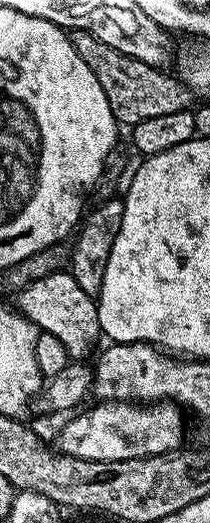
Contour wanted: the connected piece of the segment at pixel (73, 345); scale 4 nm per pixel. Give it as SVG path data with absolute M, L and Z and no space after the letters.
M59 270L36 279L19 291L16 303L19 313L25 315L39 331L56 338L73 361L89 359L94 346L102 338L98 303L93 295L84 291L69 271Z

